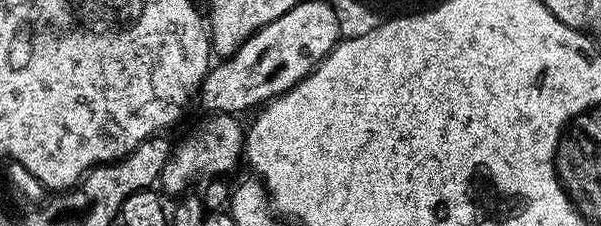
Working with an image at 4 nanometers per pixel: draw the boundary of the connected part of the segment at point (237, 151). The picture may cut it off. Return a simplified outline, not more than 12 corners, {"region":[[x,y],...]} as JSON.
{"region":[[211,112],[172,149],[158,180],[182,196],[194,178],[244,157],[245,126]]}

